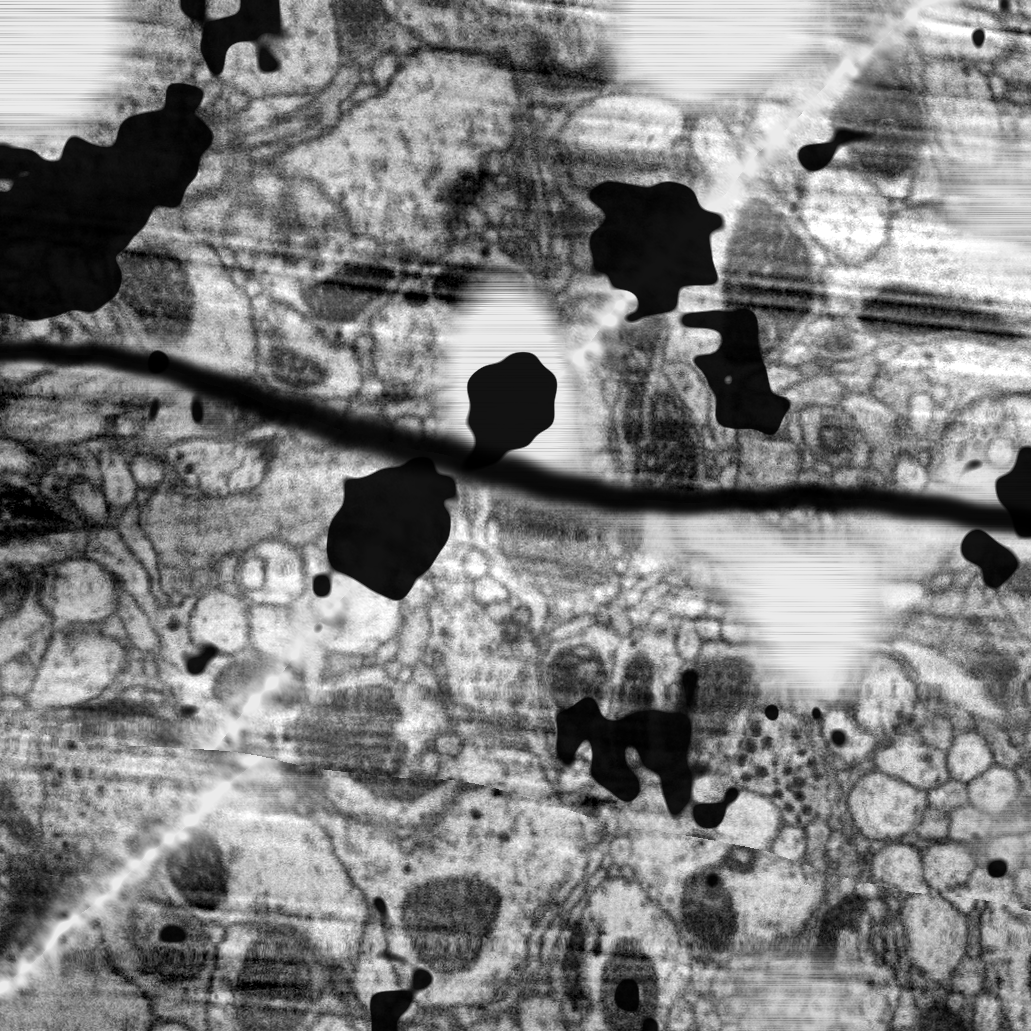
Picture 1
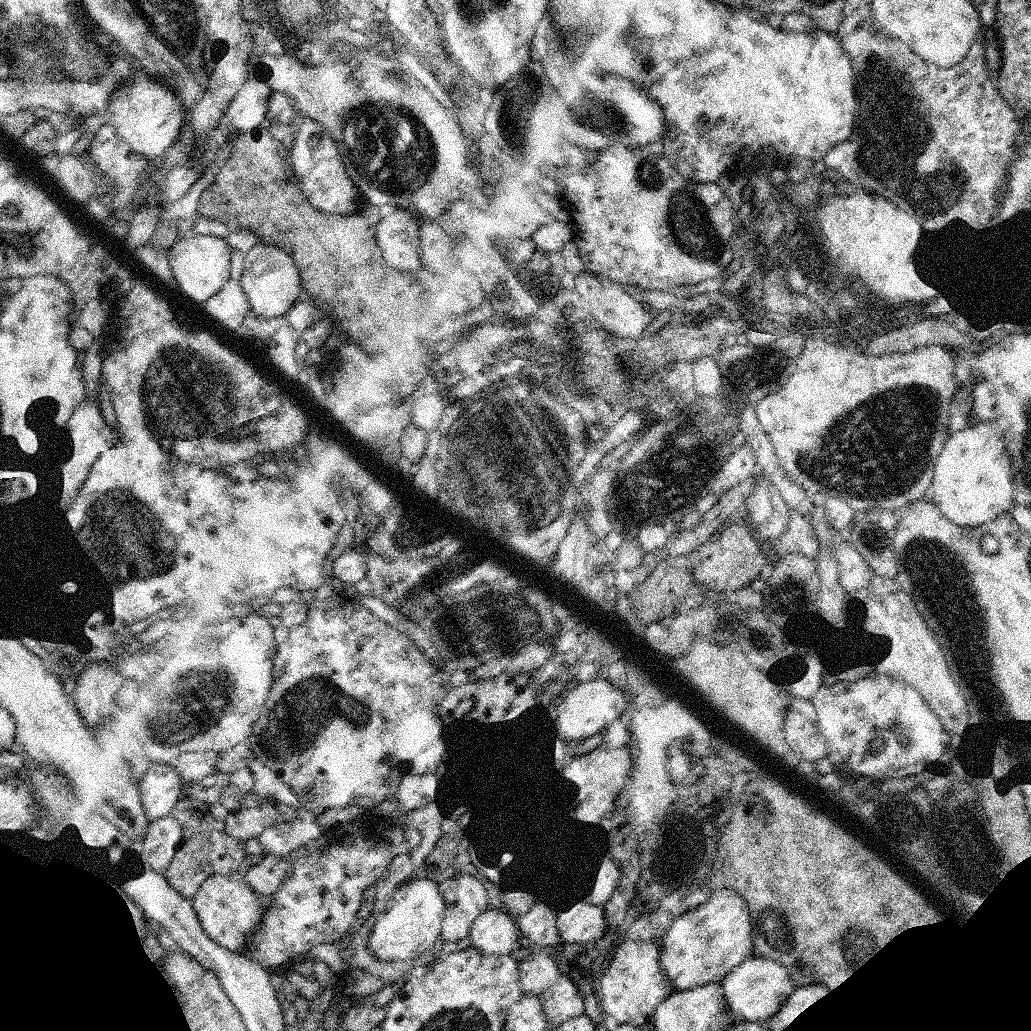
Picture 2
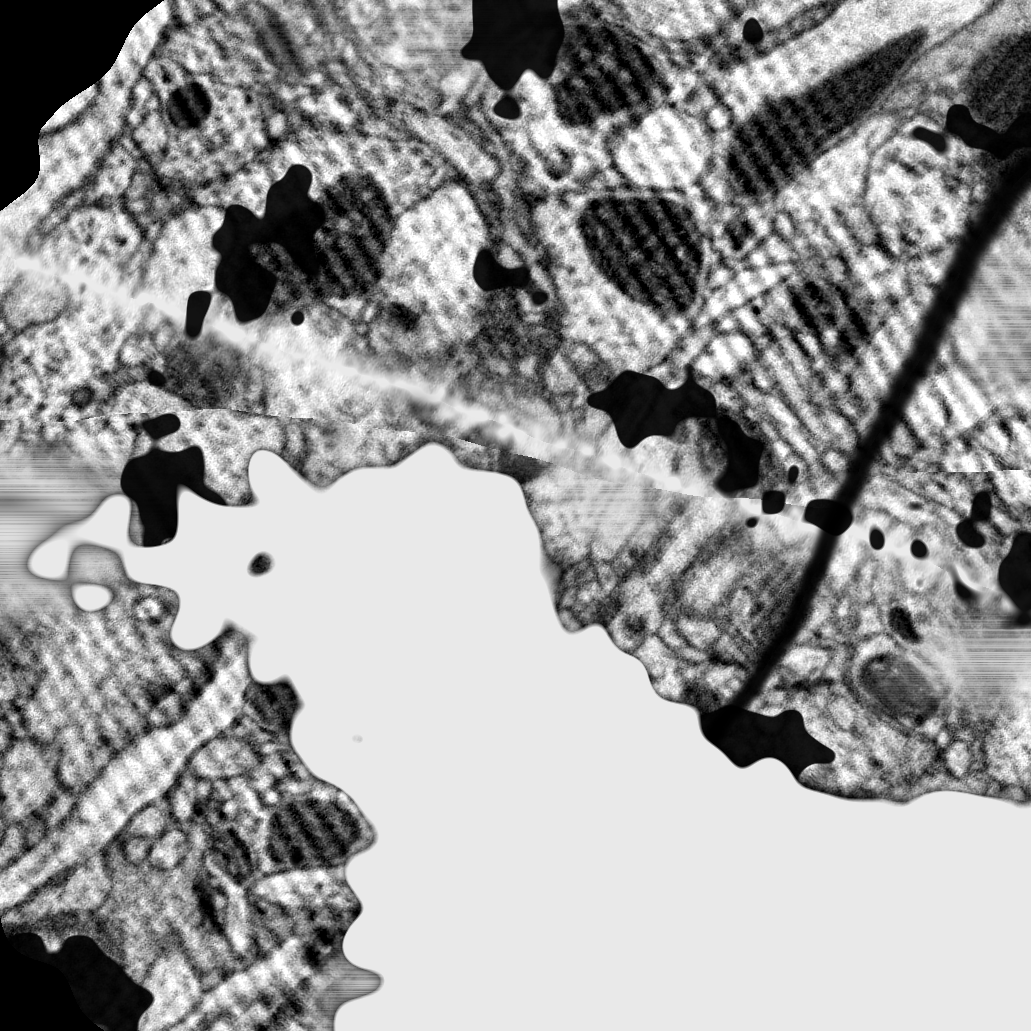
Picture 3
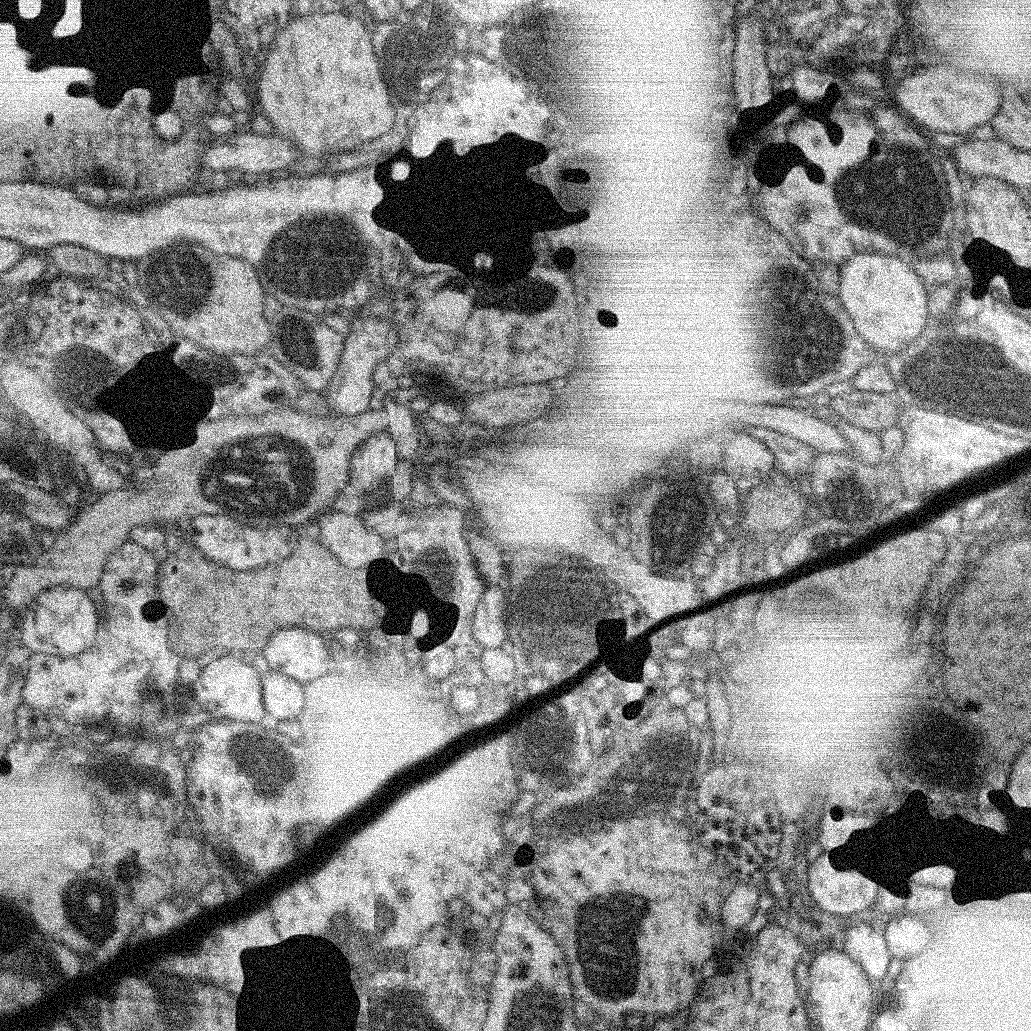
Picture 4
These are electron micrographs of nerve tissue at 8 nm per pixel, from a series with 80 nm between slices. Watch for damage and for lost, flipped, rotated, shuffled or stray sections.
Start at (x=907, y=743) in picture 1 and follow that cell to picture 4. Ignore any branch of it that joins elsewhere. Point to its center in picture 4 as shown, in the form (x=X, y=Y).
(x=839, y=832)

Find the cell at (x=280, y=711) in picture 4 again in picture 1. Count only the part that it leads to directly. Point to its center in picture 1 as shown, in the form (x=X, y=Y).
(x=270, y=632)

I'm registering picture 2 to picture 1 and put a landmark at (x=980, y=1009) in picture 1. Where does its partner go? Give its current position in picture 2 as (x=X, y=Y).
(x=378, y=1002)

